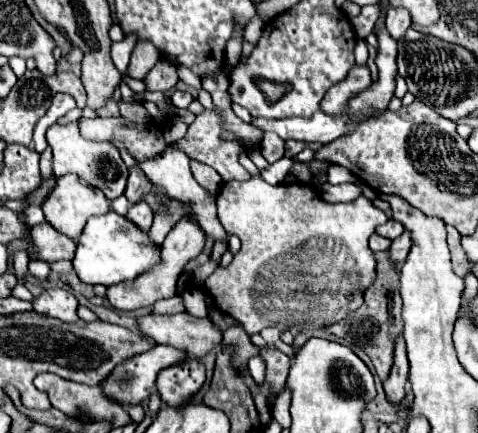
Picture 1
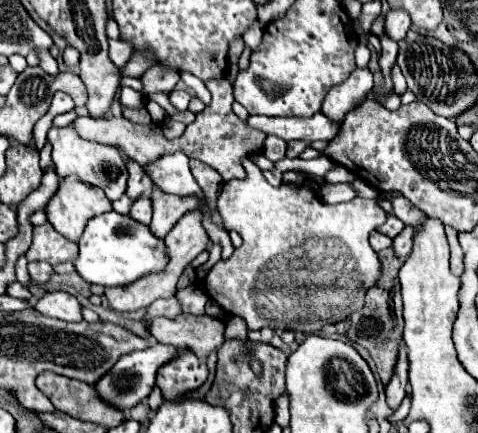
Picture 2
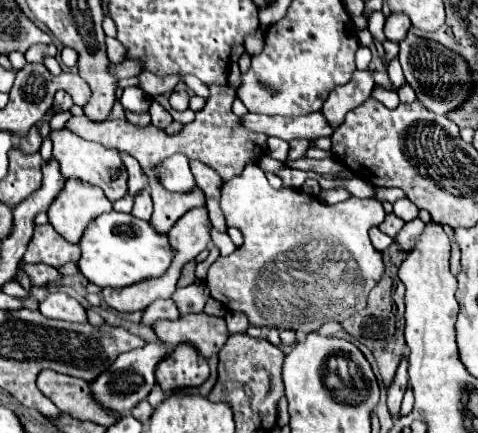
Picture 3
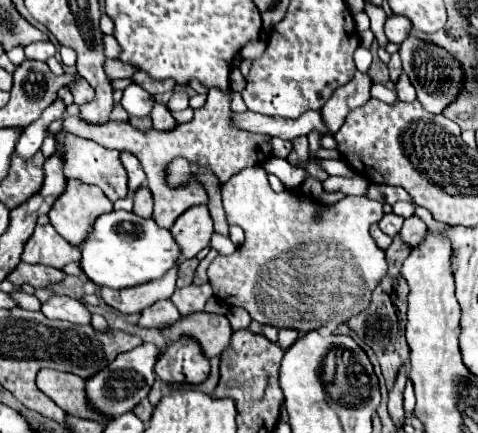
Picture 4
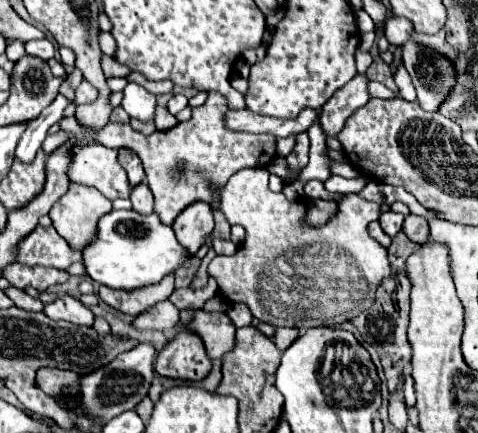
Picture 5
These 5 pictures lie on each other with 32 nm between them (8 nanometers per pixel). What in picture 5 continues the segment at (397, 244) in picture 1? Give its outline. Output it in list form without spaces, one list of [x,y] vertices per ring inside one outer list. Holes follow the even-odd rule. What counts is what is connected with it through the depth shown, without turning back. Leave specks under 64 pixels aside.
[[[412,214],[406,216],[402,230],[408,234],[408,238],[412,238],[418,244],[424,244],[424,240],[430,240],[430,226],[428,226],[428,220],[422,216],[412,216]]]

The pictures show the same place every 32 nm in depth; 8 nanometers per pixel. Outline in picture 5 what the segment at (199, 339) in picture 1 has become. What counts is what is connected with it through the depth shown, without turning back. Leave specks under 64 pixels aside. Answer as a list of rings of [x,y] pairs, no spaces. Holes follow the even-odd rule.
[[[198,310],[196,316],[194,316],[194,322],[188,324],[186,328],[200,334],[200,338],[204,340],[204,346],[206,346],[206,352],[208,352],[210,358],[222,358],[222,356],[226,356],[228,352],[232,352],[236,348],[236,326],[230,320],[230,316],[224,314],[224,312],[204,312],[204,310]]]

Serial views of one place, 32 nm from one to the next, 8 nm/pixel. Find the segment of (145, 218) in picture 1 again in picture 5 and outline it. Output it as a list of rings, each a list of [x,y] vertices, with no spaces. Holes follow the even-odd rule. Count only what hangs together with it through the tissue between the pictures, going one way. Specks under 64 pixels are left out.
[[[138,184],[138,186],[134,186],[130,200],[132,200],[134,210],[140,212],[140,214],[148,214],[148,212],[154,210],[154,200],[152,200],[152,192],[150,192],[148,184]]]

